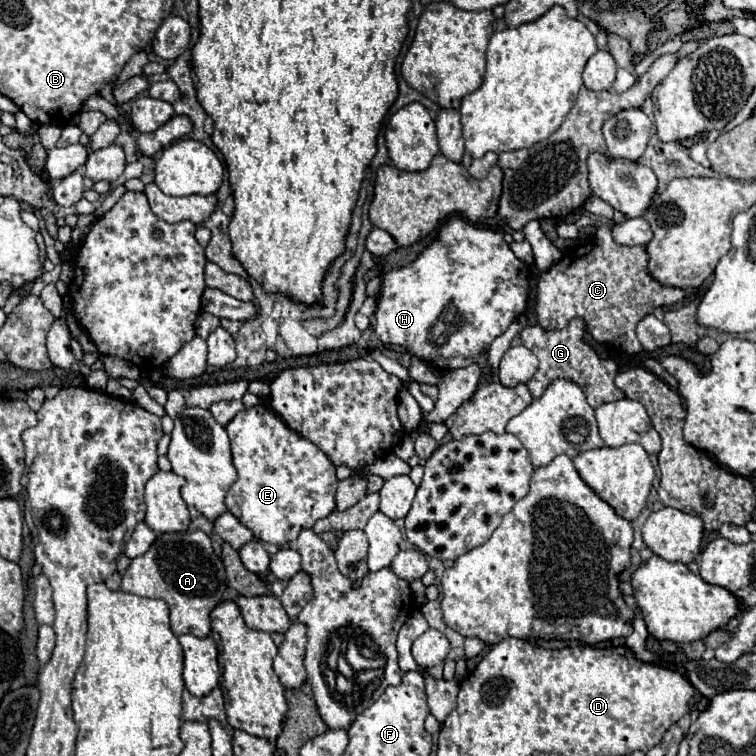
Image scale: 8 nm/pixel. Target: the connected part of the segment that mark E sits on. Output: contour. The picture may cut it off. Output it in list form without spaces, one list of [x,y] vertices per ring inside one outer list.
[[[253,406],[249,410],[239,412],[227,424],[227,434],[231,438],[233,464],[237,468],[239,478],[229,488],[225,504],[237,520],[241,520],[249,530],[253,530],[257,540],[277,544],[277,546],[291,544],[297,540],[303,528],[313,528],[317,520],[329,516],[335,510],[335,490],[337,490],[335,466],[313,442],[289,430],[281,422],[281,418],[275,416],[269,408]]]

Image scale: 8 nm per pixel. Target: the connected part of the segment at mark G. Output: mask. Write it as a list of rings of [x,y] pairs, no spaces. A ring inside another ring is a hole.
[[[575,318],[567,324],[567,328],[563,330],[543,330],[541,326],[527,326],[523,328],[523,332],[519,334],[523,344],[537,356],[539,360],[539,370],[537,374],[527,382],[529,386],[529,392],[533,398],[541,398],[545,388],[555,382],[557,378],[565,378],[565,380],[571,380],[575,384],[579,384],[579,388],[583,388],[585,396],[587,396],[587,402],[597,408],[605,402],[615,402],[619,398],[625,398],[625,394],[615,388],[613,384],[613,378],[617,376],[617,364],[613,360],[603,360],[595,354],[593,348],[589,348],[583,340],[583,332],[585,332],[585,326],[583,326],[583,320],[581,318]]]

